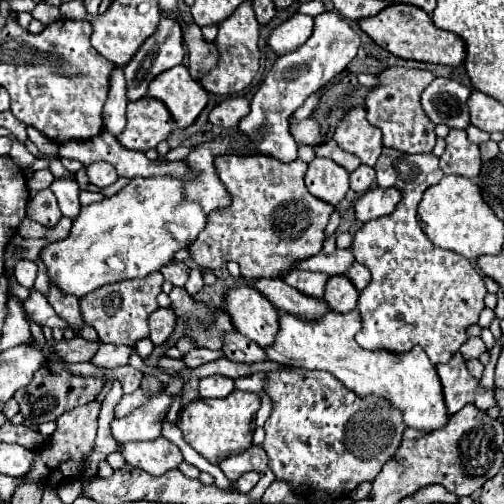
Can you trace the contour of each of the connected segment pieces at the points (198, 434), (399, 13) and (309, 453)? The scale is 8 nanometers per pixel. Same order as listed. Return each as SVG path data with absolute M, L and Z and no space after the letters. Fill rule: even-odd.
M235 389L229 397L223 399L197 399L189 403L177 419L177 427L181 429L185 441L203 455L209 463L219 465L223 459L231 455L239 455L253 443L255 433L255 415L259 411L261 399L257 393Z
M397 3L391 7L385 7L375 17L365 17L359 21L359 27L383 49L389 53L401 57L401 59L415 59L425 63L439 63L439 65L451 65L457 67L465 59L465 45L459 35L453 35L449 31L443 31L435 27L431 21L431 15L421 11L421 7Z
M291 369L291 371L271 371L267 377L267 395L273 399L273 411L265 423L263 449L269 455L269 467L279 481L287 481L293 491L325 491L333 501L349 497L357 485L373 481L385 461L389 461L405 431L401 411L397 411L389 401L377 397L357 397L343 383L337 383L333 375L323 371Z

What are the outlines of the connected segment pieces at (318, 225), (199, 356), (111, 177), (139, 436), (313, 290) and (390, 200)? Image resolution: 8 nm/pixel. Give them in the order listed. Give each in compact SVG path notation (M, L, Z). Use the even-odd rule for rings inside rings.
M263 153L219 155L219 159L215 159L215 169L221 183L229 189L231 205L209 213L205 229L189 243L187 251L197 265L215 271L221 265L235 261L245 279L261 279L277 277L295 261L321 251L325 241L323 231L333 207L309 195L303 183L307 171L305 161L295 159L293 163L281 163Z
M191 349L189 353L183 355L181 361L185 363L185 367L199 367L199 365L209 363L209 361L215 361L215 359L219 359L219 357L223 357L223 353L219 353L219 351L209 351L209 349Z
M97 161L97 163L91 163L85 167L87 169L87 177L89 177L89 183L97 185L97 187L107 187L107 185L113 185L117 181L117 171L105 163L105 161Z
M159 393L151 397L145 405L129 413L127 417L113 419L111 423L111 433L119 443L129 443L129 441L153 441L161 437L161 429L165 423L165 415L175 401L177 395L169 393Z
M293 269L289 271L285 277L285 283L299 289L305 295L311 295L315 299L321 299L325 293L325 283L329 279L329 275L319 273L319 271L301 271L301 269Z
M373 187L357 201L355 217L361 223L367 223L371 219L389 215L397 207L399 201L401 201L401 193L397 189L393 189L393 187L389 187L389 189Z

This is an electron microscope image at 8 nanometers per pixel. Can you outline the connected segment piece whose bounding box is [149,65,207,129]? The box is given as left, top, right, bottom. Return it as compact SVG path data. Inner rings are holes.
M177 65L157 75L157 79L149 83L149 95L169 107L181 129L189 127L207 105L207 91L199 87L185 65Z

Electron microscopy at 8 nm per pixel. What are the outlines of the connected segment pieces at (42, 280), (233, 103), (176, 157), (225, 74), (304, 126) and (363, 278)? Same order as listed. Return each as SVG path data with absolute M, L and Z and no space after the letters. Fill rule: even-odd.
M37 259L37 265L39 265L39 273L37 273L37 281L35 281L35 287L37 290L43 293L43 295L49 295L49 277L47 277L47 271L43 267L43 263Z
M245 97L225 99L213 107L213 111L209 113L209 123L229 129L229 127L235 127L239 119L245 117L247 113L249 113L249 101Z
M197 144L193 147L185 147L185 146L179 146L175 149L171 149L168 154L165 156L165 160L167 162L171 161L179 161L184 159L193 149L198 147L200 144Z
M253 1L241 3L241 7L237 7L237 11L219 25L219 35L217 35L217 43L219 43L217 47L221 55L219 65L217 69L211 69L205 77L201 77L201 85L207 91L213 91L217 95L229 95L229 93L245 89L253 81L259 69L259 49L257 49L259 33L257 29L259 29L259 23L253 15Z
M305 119L305 121L293 121L291 123L291 135L295 137L295 141L299 145L319 145L323 143L323 137L319 135L319 125L313 119Z
M353 263L353 267L349 267L347 271L347 277L351 279L351 283L357 287L357 291L363 291L367 285L369 285L369 279L371 279L371 273L367 267L359 265L359 263Z

